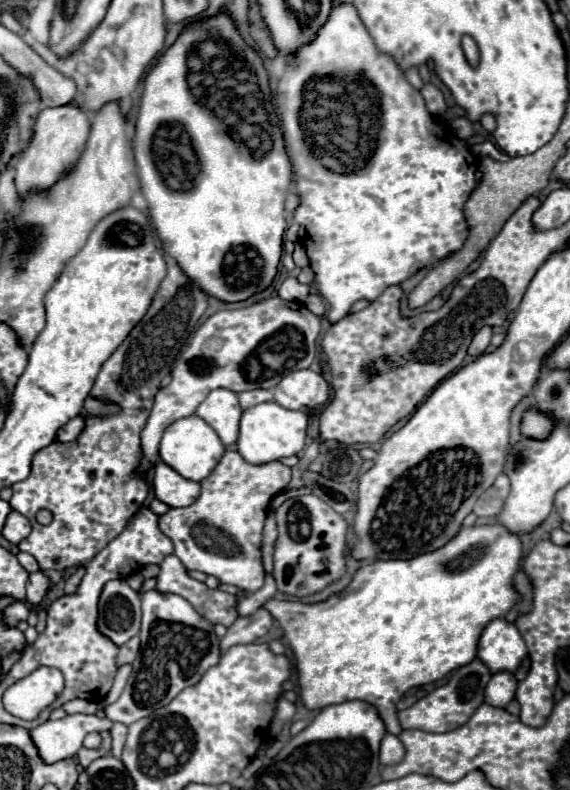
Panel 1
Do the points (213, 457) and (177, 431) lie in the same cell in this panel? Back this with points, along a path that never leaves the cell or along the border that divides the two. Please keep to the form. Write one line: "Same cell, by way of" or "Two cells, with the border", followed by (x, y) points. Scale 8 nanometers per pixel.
Same cell, by way of (199, 440)

